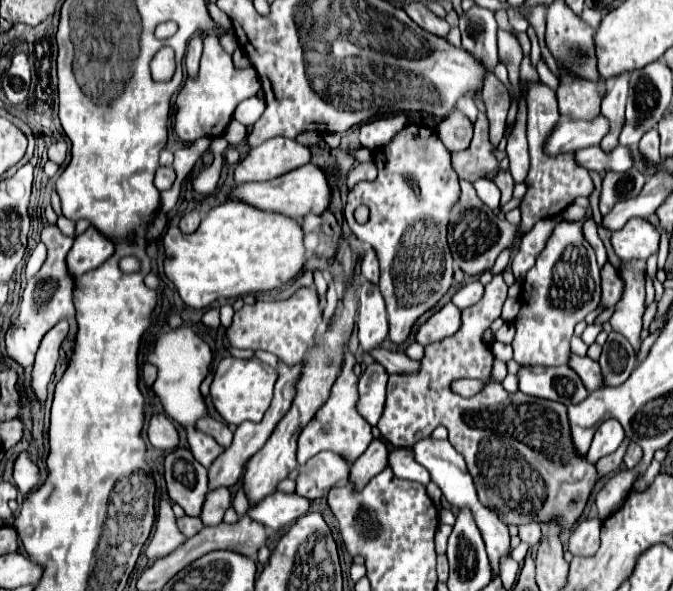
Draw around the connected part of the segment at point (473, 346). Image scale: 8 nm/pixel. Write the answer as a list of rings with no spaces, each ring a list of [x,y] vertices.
[[[496,275],[486,287],[482,299],[474,307],[462,309],[462,327],[452,335],[438,343],[430,343],[424,347],[424,357],[420,359],[418,373],[402,373],[390,375],[384,413],[378,421],[378,429],[382,439],[394,447],[412,447],[418,439],[428,437],[438,425],[444,425],[450,433],[450,443],[464,457],[470,475],[474,477],[474,485],[478,489],[480,501],[494,509],[500,519],[510,525],[522,525],[532,521],[548,521],[562,519],[564,529],[572,527],[584,511],[588,495],[598,481],[594,465],[590,465],[584,457],[578,457],[572,439],[566,407],[562,403],[530,397],[524,393],[506,393],[500,383],[488,383],[482,393],[464,399],[450,389],[452,381],[458,377],[488,377],[492,369],[492,353],[482,345],[482,333],[492,325],[494,319],[500,317],[502,305],[506,301],[508,285],[502,275]]]

